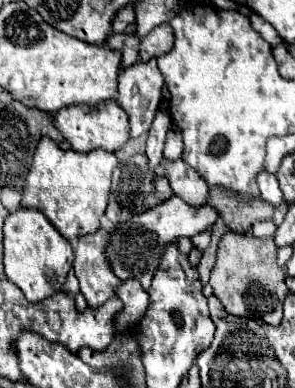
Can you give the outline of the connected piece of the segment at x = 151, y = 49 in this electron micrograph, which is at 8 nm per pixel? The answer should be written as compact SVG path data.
M168 22L156 26L150 30L150 34L140 42L140 60L146 62L146 60L152 60L152 58L158 58L166 52L170 52L174 44L174 30Z

